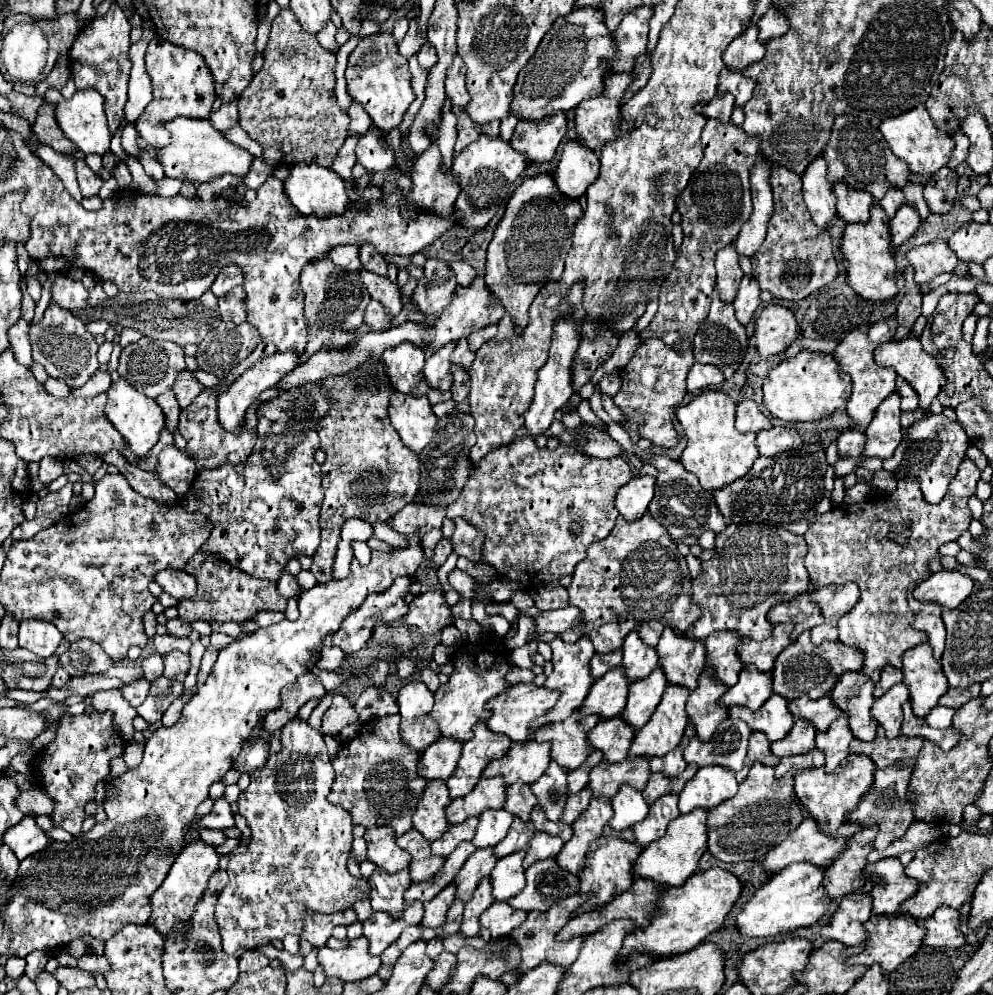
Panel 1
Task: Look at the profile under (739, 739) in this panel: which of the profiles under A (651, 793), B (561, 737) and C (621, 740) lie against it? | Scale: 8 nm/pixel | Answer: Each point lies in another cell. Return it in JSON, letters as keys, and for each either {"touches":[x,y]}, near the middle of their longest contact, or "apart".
{"A":{"touches":[694,763]},"B":"apart","C":"apart"}

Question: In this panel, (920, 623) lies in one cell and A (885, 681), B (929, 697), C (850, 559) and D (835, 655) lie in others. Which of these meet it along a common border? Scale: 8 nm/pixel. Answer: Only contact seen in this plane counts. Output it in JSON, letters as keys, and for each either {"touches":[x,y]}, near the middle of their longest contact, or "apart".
{"A":"apart","B":{"touches":[932,651]},"C":{"touches":[918,629]},"D":"apart"}

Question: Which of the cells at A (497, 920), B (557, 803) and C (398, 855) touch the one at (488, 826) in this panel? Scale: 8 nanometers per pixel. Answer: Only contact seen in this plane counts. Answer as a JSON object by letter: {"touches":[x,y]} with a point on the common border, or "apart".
{"A":"apart","B":"apart","C":"apart"}

